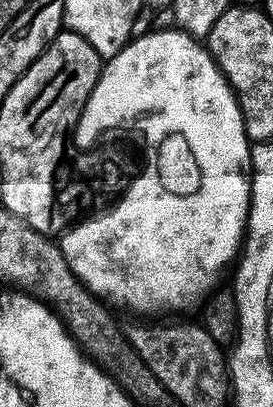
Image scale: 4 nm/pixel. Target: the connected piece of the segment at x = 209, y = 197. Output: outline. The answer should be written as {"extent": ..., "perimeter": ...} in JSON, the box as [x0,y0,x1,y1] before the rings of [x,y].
{"extent":[59,28,251,316],"perimeter":[[[180,28],[172,29],[173,30],[157,30],[154,32],[154,34],[143,35],[142,38],[134,37],[128,42],[128,44],[124,46],[124,48],[120,50],[120,52],[118,52],[118,54],[116,54],[115,57],[108,59],[108,61],[104,63],[101,72],[101,79],[97,81],[95,88],[91,92],[91,96],[87,100],[87,104],[81,113],[81,119],[79,119],[77,122],[77,128],[75,131],[75,138],[77,142],[86,142],[87,140],[97,138],[97,133],[101,130],[109,130],[109,126],[129,126],[129,130],[145,134],[145,139],[149,141],[149,170],[145,170],[145,175],[143,175],[141,179],[137,181],[137,186],[133,186],[133,190],[129,190],[129,198],[125,202],[121,202],[121,206],[117,206],[117,210],[105,209],[105,218],[97,218],[97,222],[89,222],[89,226],[84,226],[83,224],[70,225],[69,229],[64,231],[64,233],[62,233],[59,238],[61,251],[67,260],[67,264],[73,269],[73,275],[82,282],[90,294],[96,296],[98,299],[108,300],[110,303],[113,301],[117,306],[126,306],[126,308],[129,310],[138,310],[138,312],[141,313],[138,315],[141,316],[149,316],[149,313],[151,313],[152,310],[185,310],[188,308],[188,306],[195,305],[194,307],[196,307],[198,304],[204,303],[205,299],[209,297],[214,287],[218,285],[216,282],[217,277],[219,277],[221,274],[221,269],[223,269],[229,261],[230,265],[230,263],[232,263],[234,259],[238,257],[239,251],[243,245],[243,239],[245,237],[245,228],[249,220],[249,195],[251,193],[251,178],[247,173],[247,167],[251,162],[251,143],[248,136],[245,134],[245,129],[243,128],[241,109],[237,107],[237,98],[235,95],[233,95],[233,90],[231,87],[229,87],[229,84],[226,82],[225,77],[221,74],[221,71],[217,69],[217,65],[215,65],[213,62],[213,58],[210,56],[208,49],[206,49],[206,47],[202,45],[198,39],[194,38],[193,35],[185,33],[185,31]]]}

